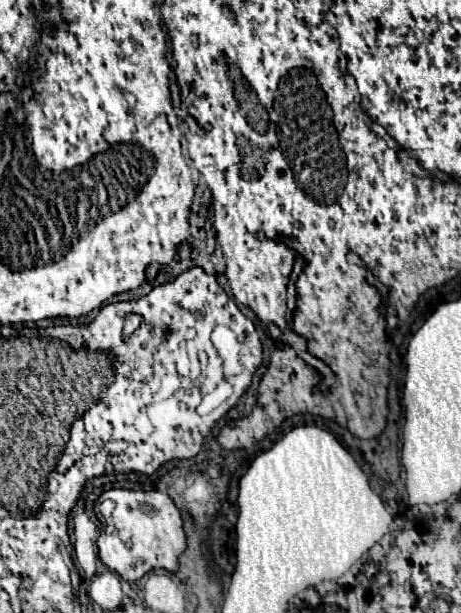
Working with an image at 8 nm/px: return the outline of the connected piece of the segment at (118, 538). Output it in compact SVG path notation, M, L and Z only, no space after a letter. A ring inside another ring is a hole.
M112 488L102 492L98 498L116 500L116 510L112 512L114 532L102 530L98 538L100 560L110 570L120 574L128 582L140 580L152 568L166 568L170 572L176 570L178 556L186 548L186 534L182 530L180 512L168 494L158 490L144 492L144 490Z

